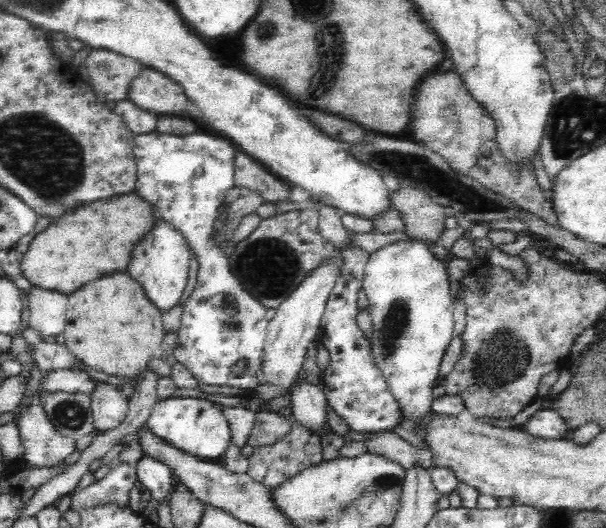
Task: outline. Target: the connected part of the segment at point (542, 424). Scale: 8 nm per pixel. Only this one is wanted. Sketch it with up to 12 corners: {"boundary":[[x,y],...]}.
{"boundary":[[551,409],[519,428],[534,439],[564,439],[569,430]]}

